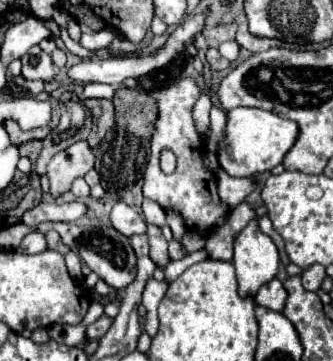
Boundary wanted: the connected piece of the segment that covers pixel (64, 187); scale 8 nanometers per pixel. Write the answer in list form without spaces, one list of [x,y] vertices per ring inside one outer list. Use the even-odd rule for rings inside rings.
[[[78,141],[68,149],[56,153],[48,163],[46,173],[50,179],[48,195],[52,199],[58,199],[62,193],[70,191],[72,181],[76,177],[84,177],[92,167],[94,167],[94,155],[86,141]]]

